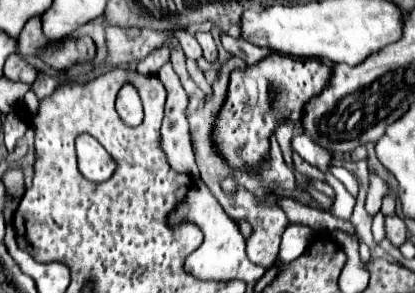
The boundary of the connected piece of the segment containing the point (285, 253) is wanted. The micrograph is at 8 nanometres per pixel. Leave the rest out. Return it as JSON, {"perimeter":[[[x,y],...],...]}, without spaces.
{"perimeter":[[[289,225],[281,239],[281,249],[277,255],[279,263],[291,263],[297,257],[303,255],[303,249],[307,249],[315,232],[304,225]]]}

